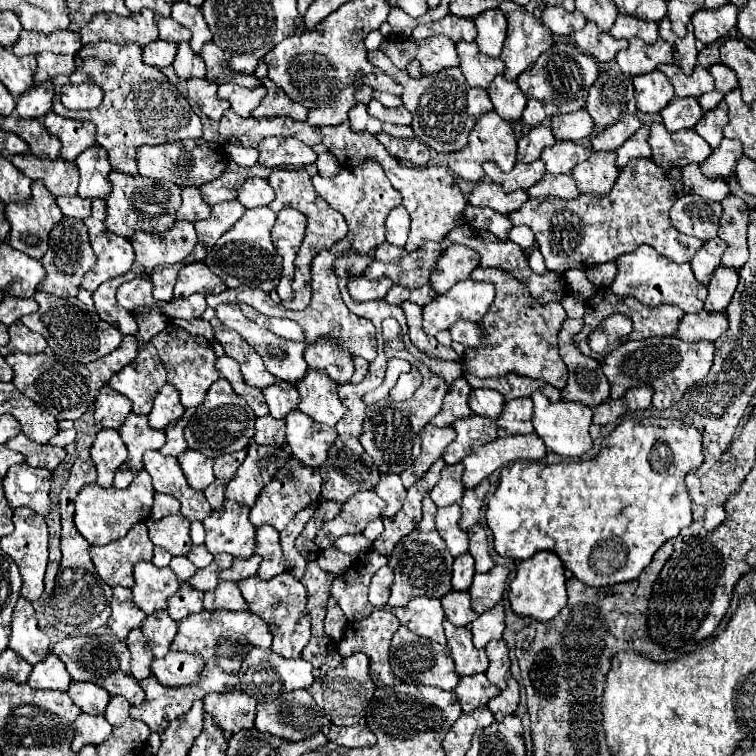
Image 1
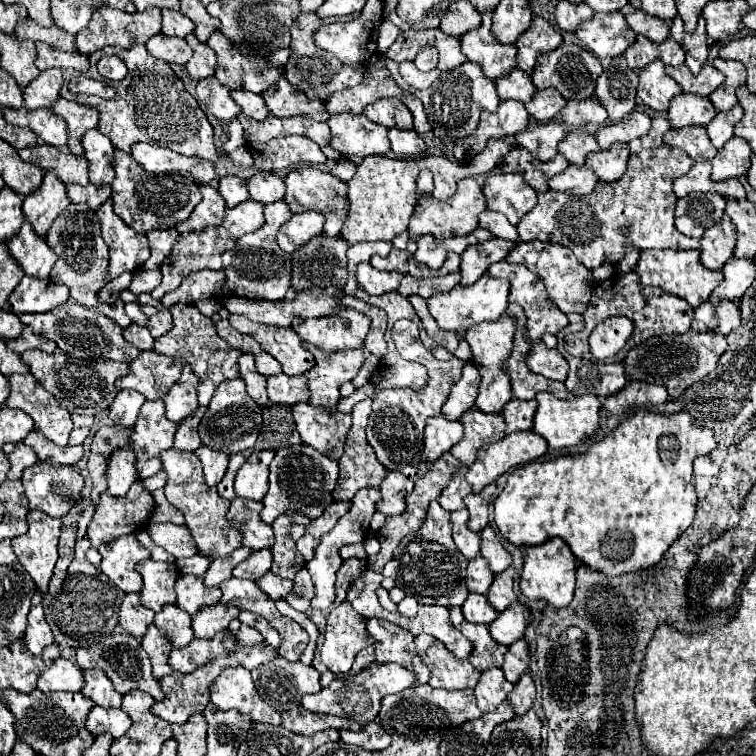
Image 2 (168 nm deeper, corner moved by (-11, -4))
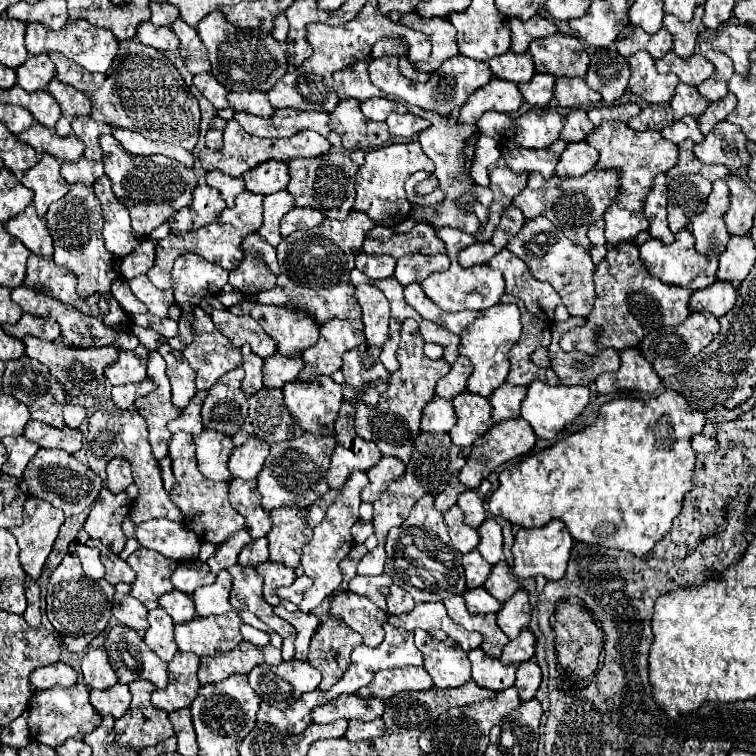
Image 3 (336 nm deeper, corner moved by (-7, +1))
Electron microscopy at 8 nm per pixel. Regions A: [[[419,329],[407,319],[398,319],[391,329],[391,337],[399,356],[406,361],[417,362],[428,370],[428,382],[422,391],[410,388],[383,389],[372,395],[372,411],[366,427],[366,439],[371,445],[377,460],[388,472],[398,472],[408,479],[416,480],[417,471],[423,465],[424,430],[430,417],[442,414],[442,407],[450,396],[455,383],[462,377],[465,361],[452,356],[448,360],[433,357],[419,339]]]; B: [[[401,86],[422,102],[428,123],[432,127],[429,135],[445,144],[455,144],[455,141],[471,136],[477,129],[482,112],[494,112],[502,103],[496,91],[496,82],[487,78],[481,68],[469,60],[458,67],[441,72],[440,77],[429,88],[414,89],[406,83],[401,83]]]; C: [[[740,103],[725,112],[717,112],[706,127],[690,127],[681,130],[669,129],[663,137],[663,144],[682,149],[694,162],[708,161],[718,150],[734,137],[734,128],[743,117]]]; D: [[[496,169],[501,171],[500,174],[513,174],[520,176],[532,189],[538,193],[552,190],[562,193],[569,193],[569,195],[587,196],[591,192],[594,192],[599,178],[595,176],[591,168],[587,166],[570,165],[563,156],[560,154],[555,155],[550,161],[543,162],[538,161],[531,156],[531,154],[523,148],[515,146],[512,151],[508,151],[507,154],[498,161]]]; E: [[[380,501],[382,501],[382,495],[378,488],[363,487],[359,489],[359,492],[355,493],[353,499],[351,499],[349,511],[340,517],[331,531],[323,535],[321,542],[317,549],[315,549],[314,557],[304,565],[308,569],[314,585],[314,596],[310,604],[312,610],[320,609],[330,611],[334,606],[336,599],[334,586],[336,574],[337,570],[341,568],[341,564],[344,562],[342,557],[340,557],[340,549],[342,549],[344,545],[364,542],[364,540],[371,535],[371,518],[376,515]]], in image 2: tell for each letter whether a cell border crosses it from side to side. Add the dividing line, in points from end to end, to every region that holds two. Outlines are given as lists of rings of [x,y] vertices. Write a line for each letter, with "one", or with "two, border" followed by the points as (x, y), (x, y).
A: one
B: one
C: two, border (706, 127), (707, 136), (717, 150)
D: two, border (568, 164), (547, 182), (550, 189)
E: one

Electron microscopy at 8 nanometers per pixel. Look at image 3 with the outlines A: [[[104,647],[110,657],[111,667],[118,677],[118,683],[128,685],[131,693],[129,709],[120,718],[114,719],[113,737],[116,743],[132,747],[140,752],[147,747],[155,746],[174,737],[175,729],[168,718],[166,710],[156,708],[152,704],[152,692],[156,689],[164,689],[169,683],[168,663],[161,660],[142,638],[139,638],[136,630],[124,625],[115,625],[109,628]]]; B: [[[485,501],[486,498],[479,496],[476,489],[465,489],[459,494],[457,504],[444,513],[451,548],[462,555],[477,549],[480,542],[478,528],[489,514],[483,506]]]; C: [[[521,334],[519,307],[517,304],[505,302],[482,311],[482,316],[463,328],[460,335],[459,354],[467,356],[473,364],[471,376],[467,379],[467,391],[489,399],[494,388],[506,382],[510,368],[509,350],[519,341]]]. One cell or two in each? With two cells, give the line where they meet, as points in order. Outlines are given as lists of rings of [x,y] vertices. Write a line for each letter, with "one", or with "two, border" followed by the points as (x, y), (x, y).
A: two, border (128, 685), (134, 679), (143, 678), (148, 679), (156, 688)
B: two, border (455, 505), (462, 511), (463, 520), (468, 525), (477, 529)
C: one

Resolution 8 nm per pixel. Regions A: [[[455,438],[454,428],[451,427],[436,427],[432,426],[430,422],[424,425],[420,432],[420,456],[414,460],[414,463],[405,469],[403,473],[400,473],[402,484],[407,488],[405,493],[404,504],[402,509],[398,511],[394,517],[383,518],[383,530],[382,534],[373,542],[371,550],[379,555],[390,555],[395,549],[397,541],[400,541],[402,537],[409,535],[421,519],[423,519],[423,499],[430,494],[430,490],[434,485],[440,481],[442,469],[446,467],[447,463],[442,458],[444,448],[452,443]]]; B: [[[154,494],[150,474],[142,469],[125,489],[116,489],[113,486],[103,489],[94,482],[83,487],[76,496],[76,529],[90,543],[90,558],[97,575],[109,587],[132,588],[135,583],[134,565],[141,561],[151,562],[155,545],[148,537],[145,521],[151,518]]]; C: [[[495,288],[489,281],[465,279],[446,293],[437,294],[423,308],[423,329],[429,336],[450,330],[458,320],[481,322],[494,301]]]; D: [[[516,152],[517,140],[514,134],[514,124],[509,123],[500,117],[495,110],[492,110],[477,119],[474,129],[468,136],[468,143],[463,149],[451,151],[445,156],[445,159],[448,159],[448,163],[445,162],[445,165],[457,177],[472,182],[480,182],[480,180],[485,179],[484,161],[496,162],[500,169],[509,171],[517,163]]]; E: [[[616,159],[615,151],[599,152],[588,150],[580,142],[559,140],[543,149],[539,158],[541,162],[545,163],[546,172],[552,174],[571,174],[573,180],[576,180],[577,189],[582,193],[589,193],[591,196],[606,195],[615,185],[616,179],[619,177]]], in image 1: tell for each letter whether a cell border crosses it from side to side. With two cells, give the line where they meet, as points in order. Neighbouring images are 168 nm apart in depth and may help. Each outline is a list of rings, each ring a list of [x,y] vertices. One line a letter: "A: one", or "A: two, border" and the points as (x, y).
A: two, border (441, 458), (437, 459), (407, 488)
B: two, border (144, 522), (140, 521), (134, 524), (119, 538), (105, 544), (91, 546)
C: one
D: one
E: two, border (589, 150), (585, 159), (571, 170), (571, 174)

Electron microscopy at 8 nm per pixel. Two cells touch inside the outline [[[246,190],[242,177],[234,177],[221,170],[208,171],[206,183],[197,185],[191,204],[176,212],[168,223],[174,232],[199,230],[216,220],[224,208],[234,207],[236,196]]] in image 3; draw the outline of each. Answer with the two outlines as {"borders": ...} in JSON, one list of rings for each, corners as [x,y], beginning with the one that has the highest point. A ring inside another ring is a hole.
{"borders":[[[[221,170],[208,171],[206,184],[221,192],[226,202],[226,208],[234,207],[236,196],[246,190],[242,177],[234,177],[221,172]]],[[[203,183],[195,188],[191,204],[176,212],[168,223],[174,232],[192,232],[211,224],[224,208],[226,202],[221,192]]]]}

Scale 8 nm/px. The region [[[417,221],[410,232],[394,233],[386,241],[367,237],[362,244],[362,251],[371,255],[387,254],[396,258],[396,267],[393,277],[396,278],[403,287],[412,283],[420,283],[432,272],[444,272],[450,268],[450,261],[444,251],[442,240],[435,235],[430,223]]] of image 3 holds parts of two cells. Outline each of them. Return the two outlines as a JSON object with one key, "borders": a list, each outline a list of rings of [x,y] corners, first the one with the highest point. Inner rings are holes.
{"borders":[[[[417,221],[410,232],[394,233],[386,241],[367,237],[362,244],[362,251],[371,255],[387,254],[393,258],[402,258],[409,253],[444,253],[442,240],[435,235],[430,223]]],[[[414,252],[396,259],[393,277],[403,287],[412,283],[420,283],[432,272],[444,272],[450,268],[450,261],[446,253]]]]}

